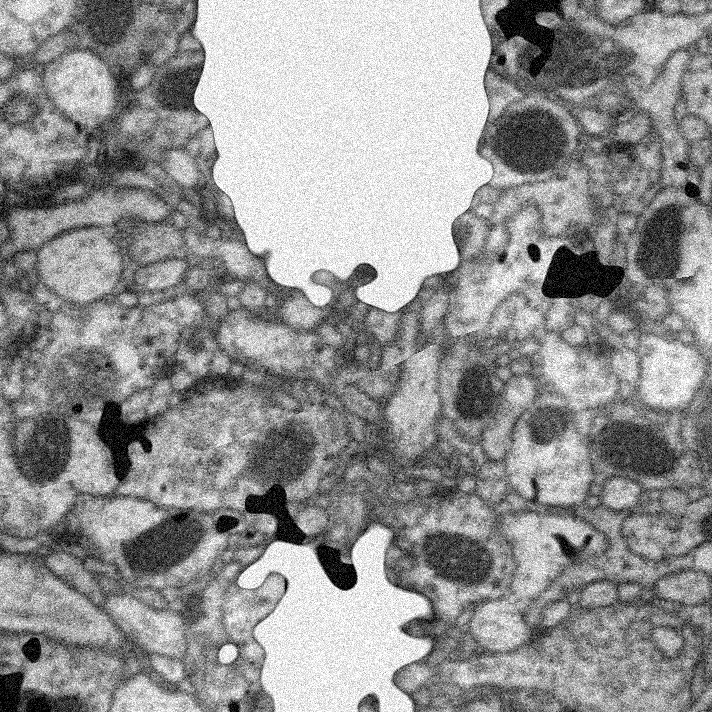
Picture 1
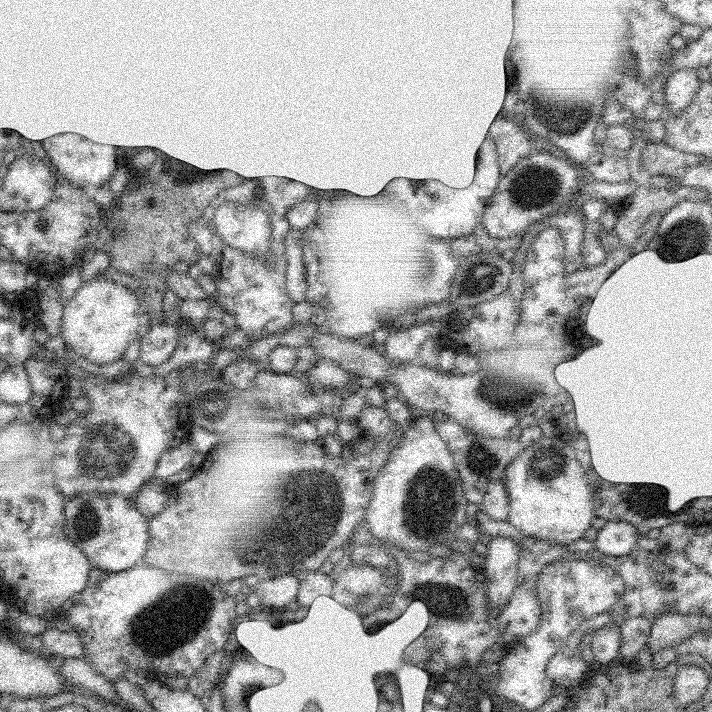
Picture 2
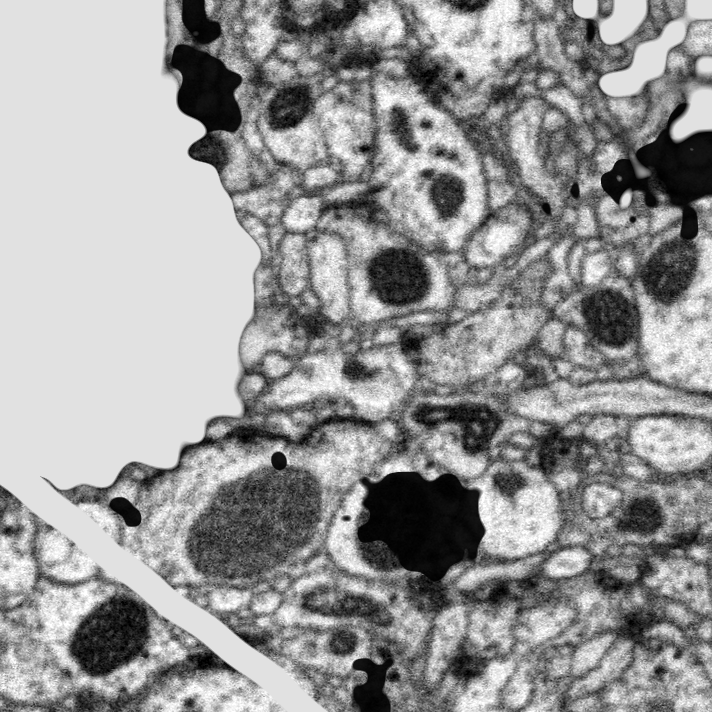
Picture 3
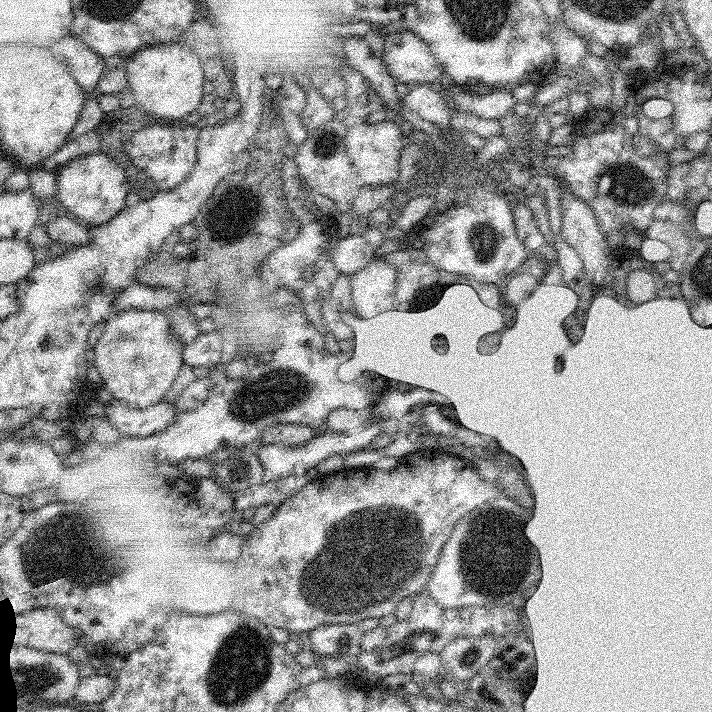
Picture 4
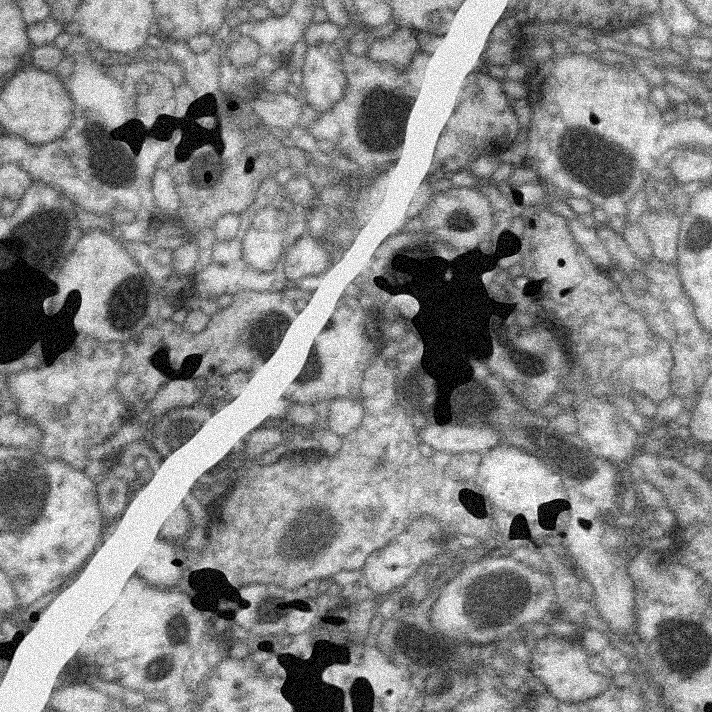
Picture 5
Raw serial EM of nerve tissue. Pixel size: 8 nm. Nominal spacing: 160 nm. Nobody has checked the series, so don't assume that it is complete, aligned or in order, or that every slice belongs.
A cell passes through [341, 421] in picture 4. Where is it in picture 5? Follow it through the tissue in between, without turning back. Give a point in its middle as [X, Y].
[344, 415]

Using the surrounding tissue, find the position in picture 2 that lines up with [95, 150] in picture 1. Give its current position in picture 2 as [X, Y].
[107, 216]

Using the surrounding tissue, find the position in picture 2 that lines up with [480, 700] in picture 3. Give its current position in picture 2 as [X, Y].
[529, 677]

